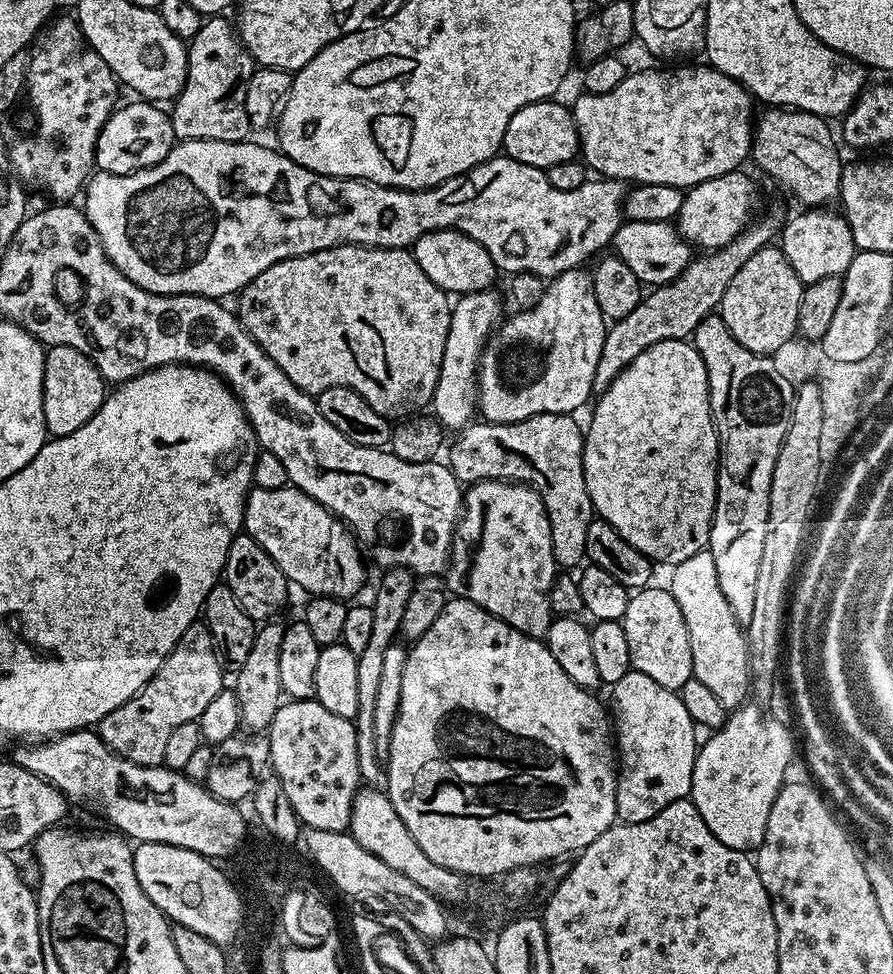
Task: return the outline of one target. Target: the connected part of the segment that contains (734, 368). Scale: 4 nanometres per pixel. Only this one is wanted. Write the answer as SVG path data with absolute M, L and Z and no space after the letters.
M718 314L707 316L697 326L694 333L694 347L698 350L698 354L706 366L712 421L716 423L716 437L720 440L720 463L716 470L716 505L712 515L712 525L710 526L706 551L714 554L714 566L718 570L718 586L722 586L722 594L726 594L726 602L730 602L730 610L734 610L734 618L738 618L738 622L742 626L747 626L750 622L750 614L754 611L756 580L758 578L760 559L762 558L762 545L766 538L766 522L768 521L768 511L770 510L770 478L774 478L774 462L778 462L778 450L782 450L782 442L786 438L786 430L790 426L792 403L796 394L793 384L786 382L786 378L782 378L782 374L778 374L771 356L763 356L757 352L746 350L746 346L742 346L742 342L738 342L738 338L734 338L734 334L730 334L726 322L722 322L722 318Z

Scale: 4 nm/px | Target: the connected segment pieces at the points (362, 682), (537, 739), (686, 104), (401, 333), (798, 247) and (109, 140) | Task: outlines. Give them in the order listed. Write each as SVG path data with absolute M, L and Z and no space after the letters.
M389 568L383 573L380 585L376 588L376 601L370 607L374 614L374 630L366 650L358 653L358 714L355 718L356 741L358 742L358 770L361 781L368 786L376 786L382 780L382 757L378 754L378 742L374 742L374 702L378 695L380 675L382 675L382 657L386 650L399 637L402 626L402 613L410 594L415 590L418 580L410 570Z
M452 598L442 614L438 614L434 626L430 626L430 630L411 645L406 670L402 670L402 702L398 706L398 718L394 722L386 757L386 791L390 802L394 802L394 810L398 810L398 818L406 822L406 830L414 834L414 842L422 846L430 862L438 862L438 866L461 872L469 878L499 878L515 868L540 866L543 860L559 861L567 852L579 854L594 842L594 838L598 838L598 834L617 823L617 775L618 752L614 747L614 724L609 709L600 705L596 694L580 688L578 682L562 671L562 666L558 666L543 639L514 630L514 626L482 610L482 606L474 602Z
M701 62L697 68L660 67L664 68L644 68L641 72L629 71L628 77L622 82L618 82L618 86L614 86L614 90L610 90L610 94L599 96L598 94L584 92L577 98L576 105L574 103L571 105L570 111L576 123L576 133L580 139L579 155L582 157L583 163L593 173L609 180L623 180L636 184L661 184L662 186L674 186L685 190L693 188L698 182L718 178L718 174L730 174L737 171L743 165L740 163L749 159L752 150L752 133L754 131L754 112L752 116L754 97L752 93L747 92L734 78L722 74L718 69L704 62Z
M343 244L337 248L318 250L314 254L306 254L298 258L290 258L270 266L270 270L262 270L258 278L251 280L245 288L238 293L240 301L234 304L234 311L240 321L240 325L248 331L250 338L258 342L258 346L294 382L296 388L300 388L309 394L318 394L327 388L334 386L346 386L353 388L359 396L378 414L382 414L389 422L399 422L407 417L423 413L431 405L434 386L438 382L438 374L442 366L442 350L446 350L446 334L450 330L450 318L452 317L452 304L449 293L444 292L422 271L422 266L412 257L411 251L402 248L363 248L360 244Z
M824 206L800 211L804 212L789 219L778 237L778 247L786 254L786 262L794 266L794 274L798 274L803 285L819 282L821 278L843 277L858 251L847 218L839 211L828 212L832 210Z
M136 102L140 104L124 104L113 111L102 126L96 143L95 167L110 174L130 174L143 168L154 166L170 154L170 150L178 142L174 134L172 117L163 107L152 102Z

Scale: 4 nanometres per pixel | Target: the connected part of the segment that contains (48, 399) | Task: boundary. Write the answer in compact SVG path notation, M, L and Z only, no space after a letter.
M54 344L45 351L42 414L46 414L49 437L74 434L74 430L86 426L86 422L90 422L90 418L98 414L105 395L106 382L98 366L94 366L94 362L90 362L90 358L82 354L82 350L74 350L74 346Z

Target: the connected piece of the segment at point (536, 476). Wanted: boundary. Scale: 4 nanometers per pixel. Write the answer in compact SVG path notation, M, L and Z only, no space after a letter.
M543 412L518 422L493 424L473 422L455 433L456 441L448 452L448 469L461 485L471 486L479 480L507 480L527 484L535 488L544 499L544 509L550 522L550 538L557 565L564 570L576 570L586 560L586 529L594 519L592 499L586 490L584 473L584 432L577 417L563 412Z

